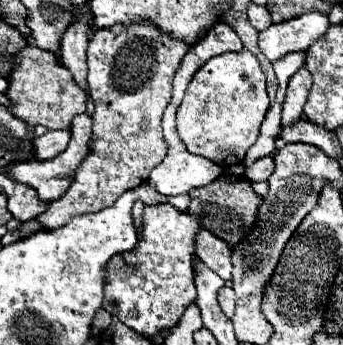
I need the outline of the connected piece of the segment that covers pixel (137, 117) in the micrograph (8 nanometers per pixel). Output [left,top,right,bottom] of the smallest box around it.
[36,22,188,230]

